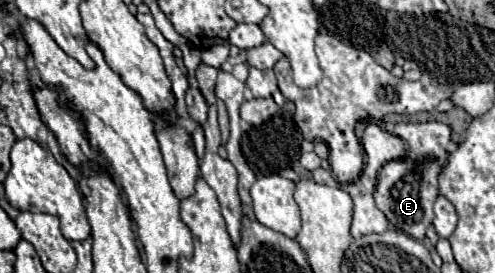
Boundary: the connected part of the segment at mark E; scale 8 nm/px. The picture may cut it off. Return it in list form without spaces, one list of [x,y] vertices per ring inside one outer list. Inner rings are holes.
[[[428,121],[428,123],[396,123],[390,129],[398,135],[406,145],[406,157],[388,161],[378,171],[378,185],[376,185],[376,205],[384,211],[390,225],[410,233],[416,239],[426,237],[426,227],[432,223],[434,213],[432,205],[438,197],[438,175],[448,159],[448,143],[450,143],[450,127],[446,123]]]

